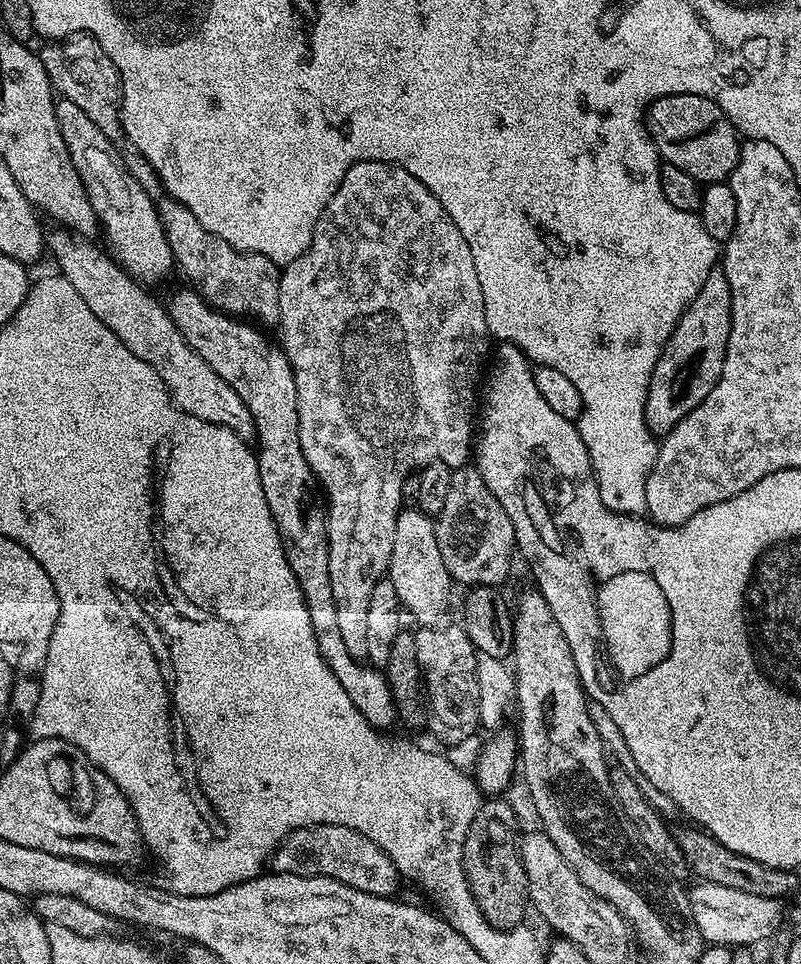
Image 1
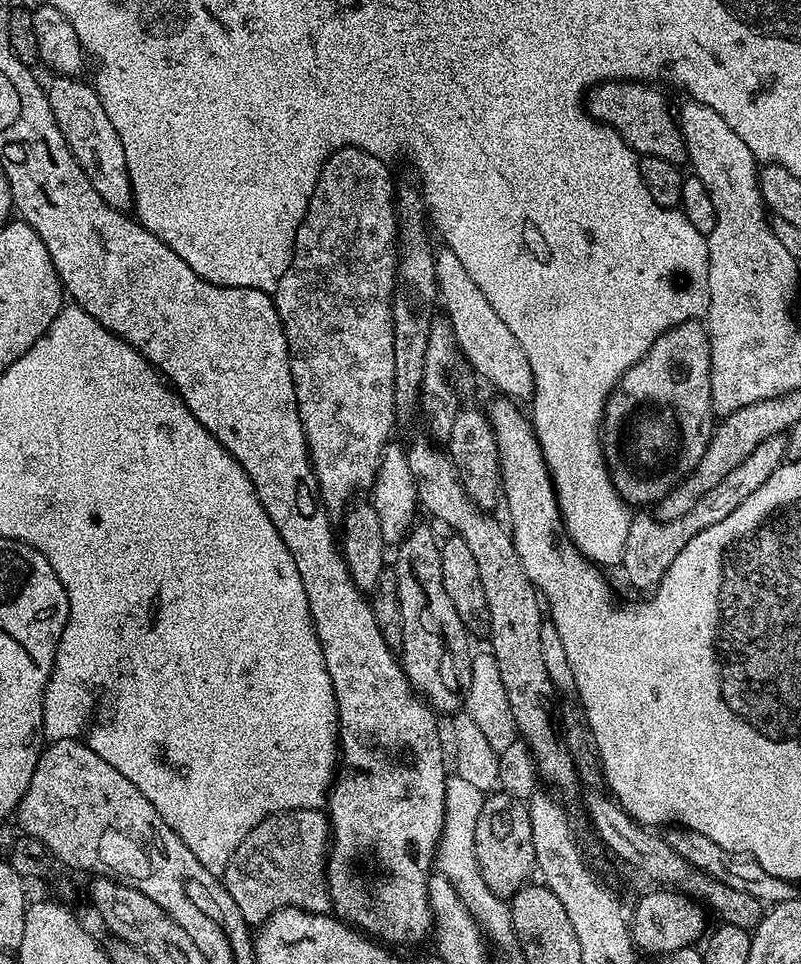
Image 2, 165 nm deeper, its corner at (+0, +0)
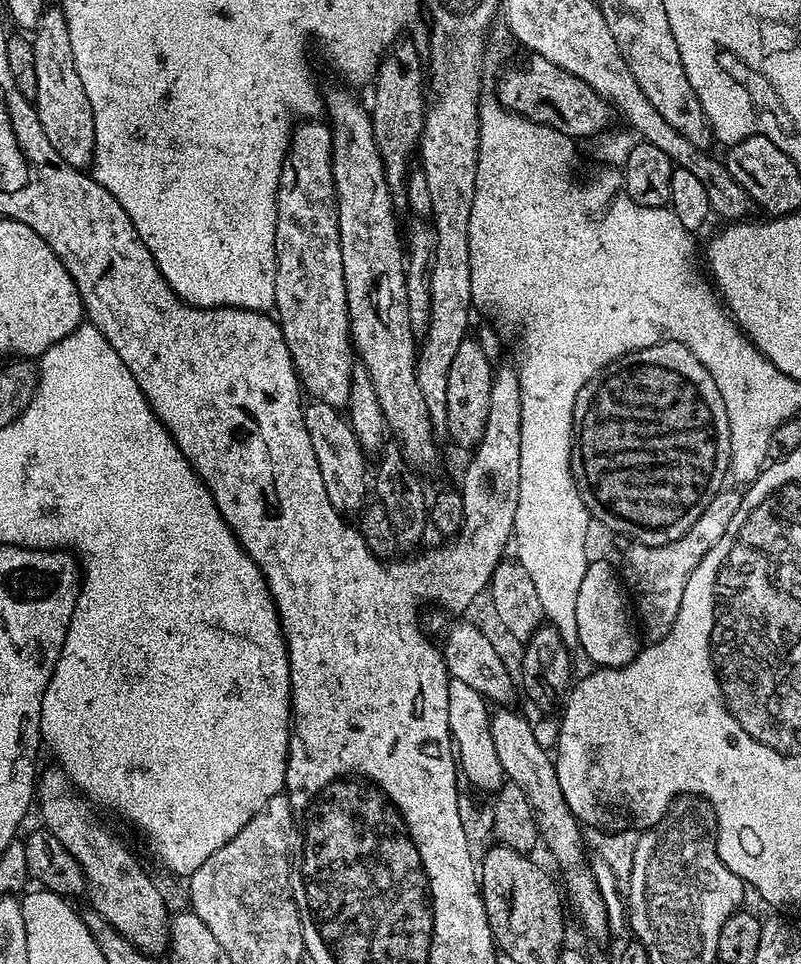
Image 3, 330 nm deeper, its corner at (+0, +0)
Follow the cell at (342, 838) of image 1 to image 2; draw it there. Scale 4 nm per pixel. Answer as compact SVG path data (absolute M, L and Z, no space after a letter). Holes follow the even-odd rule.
M321 809L294 810L266 816L242 838L242 846L234 850L222 883L230 890L230 898L242 910L242 918L250 926L259 926L284 908L303 908L319 913L322 881L330 851L330 825Z

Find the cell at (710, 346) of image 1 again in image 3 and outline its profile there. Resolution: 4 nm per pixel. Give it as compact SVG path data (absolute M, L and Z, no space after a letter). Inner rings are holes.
M667 340L654 346L646 346L637 352L629 352L611 361L608 367L593 376L591 382L584 384L574 402L574 422L572 423L575 443L578 452L584 455L584 476L592 484L586 482L580 484L582 502L588 508L588 515L593 521L605 524L612 532L620 536L629 536L629 541L637 544L649 544L650 546L662 546L666 542L674 542L682 538L698 522L702 510L714 502L714 498L725 487L729 479L728 463L730 462L730 426L726 418L726 406L722 402L722 394L718 394L718 386L714 386L714 378L694 354L686 346L682 346L673 340Z

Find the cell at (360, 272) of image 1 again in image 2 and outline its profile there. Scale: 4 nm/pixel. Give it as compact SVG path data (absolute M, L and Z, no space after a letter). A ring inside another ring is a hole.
M339 148L324 164L314 194L308 203L306 214L296 235L296 248L292 251L292 261L282 274L274 290L276 309L280 321L284 323L284 333L288 339L288 361L292 367L292 384L296 387L298 414L302 422L304 437L308 443L308 455L312 457L312 468L316 472L316 482L320 485L320 499L329 513L340 514L349 507L352 495L359 488L371 489L376 481L376 471L384 453L384 445L393 439L392 427L398 422L395 402L395 356L394 330L392 329L392 296L398 287L396 266L398 263L398 217L396 215L396 193L398 184L392 181L392 172L385 161L374 154L363 152L361 148Z

